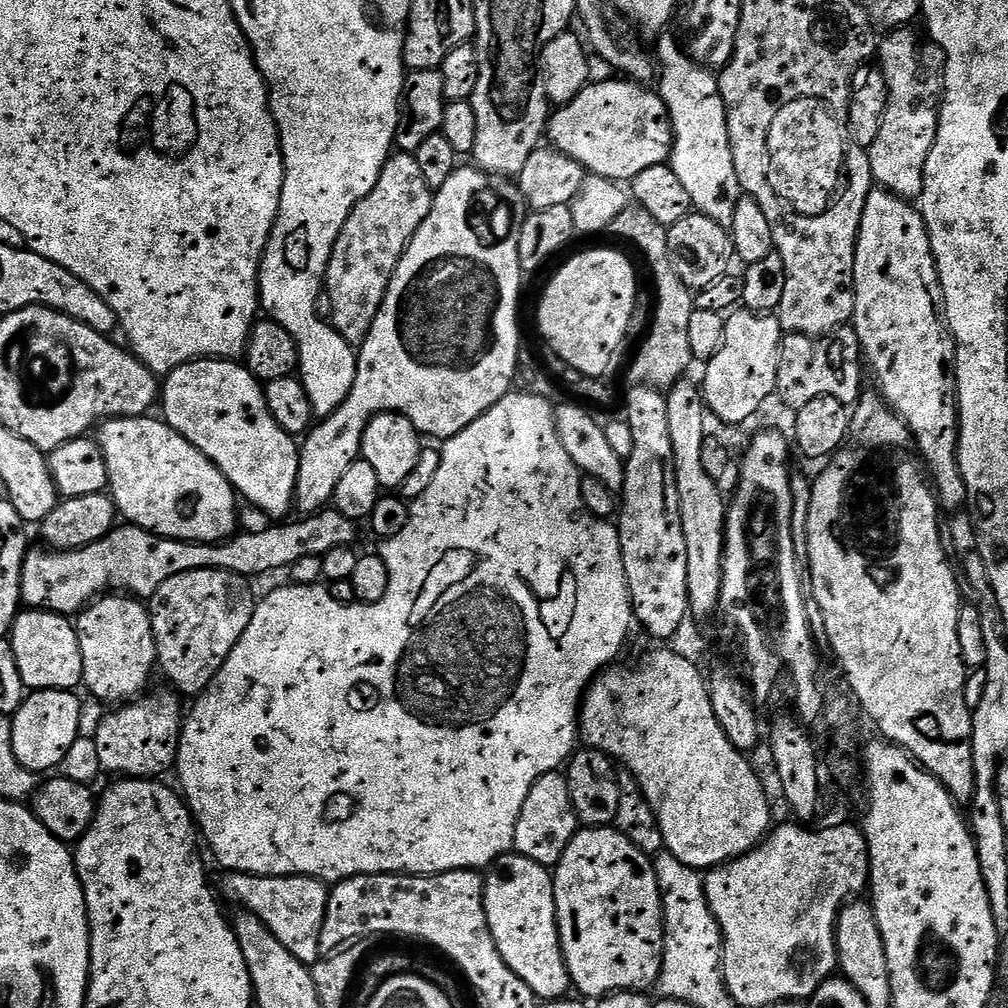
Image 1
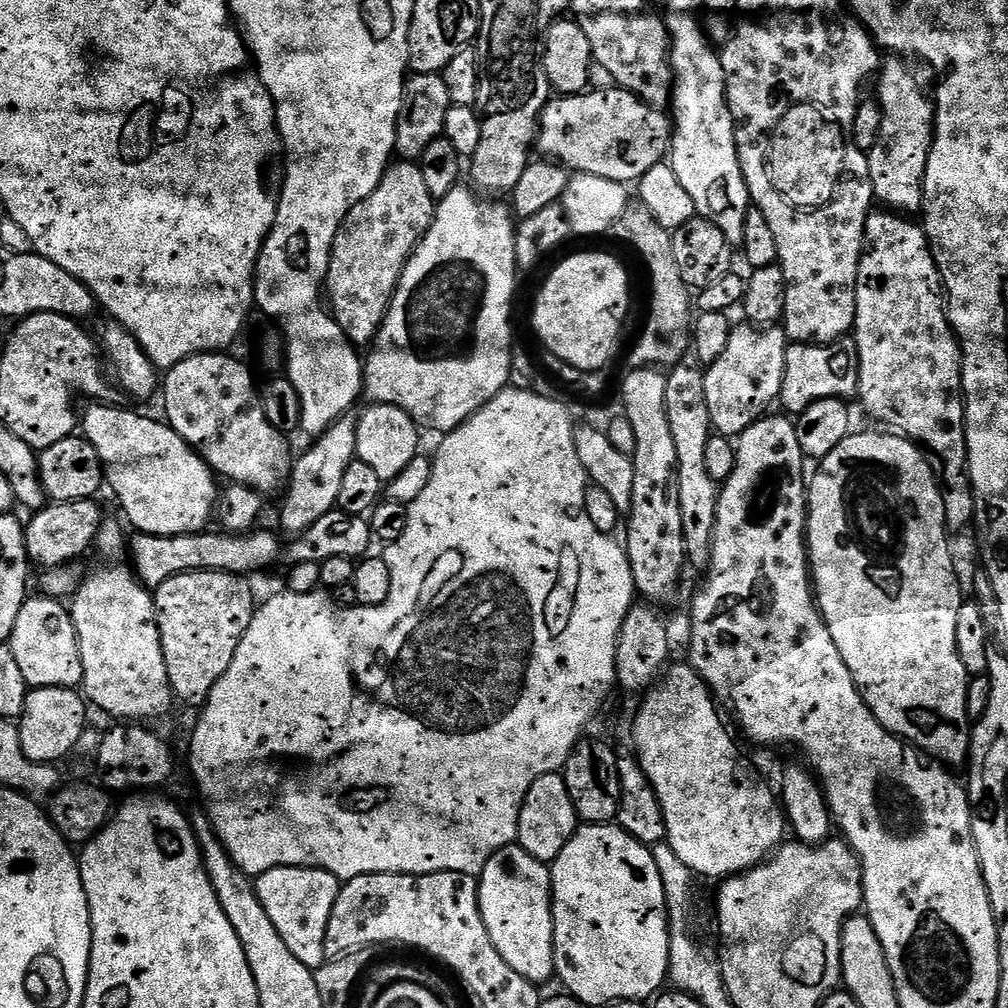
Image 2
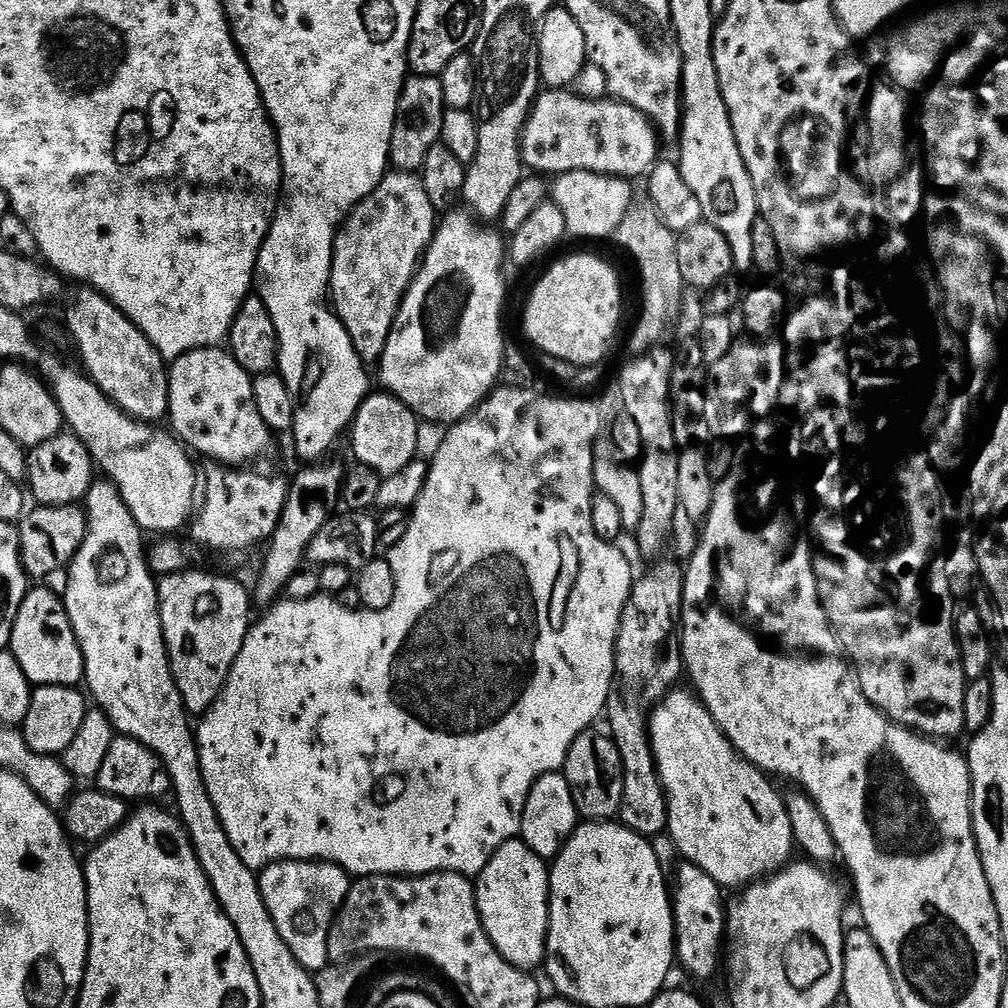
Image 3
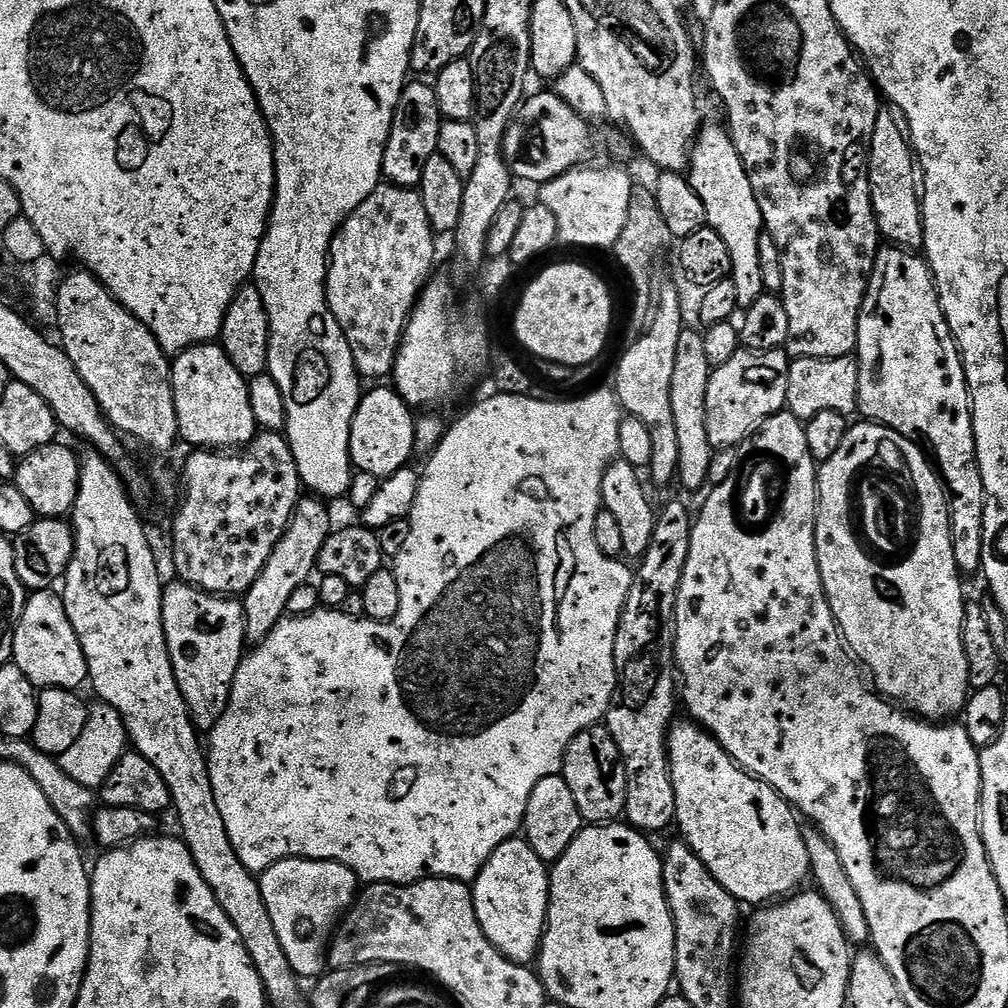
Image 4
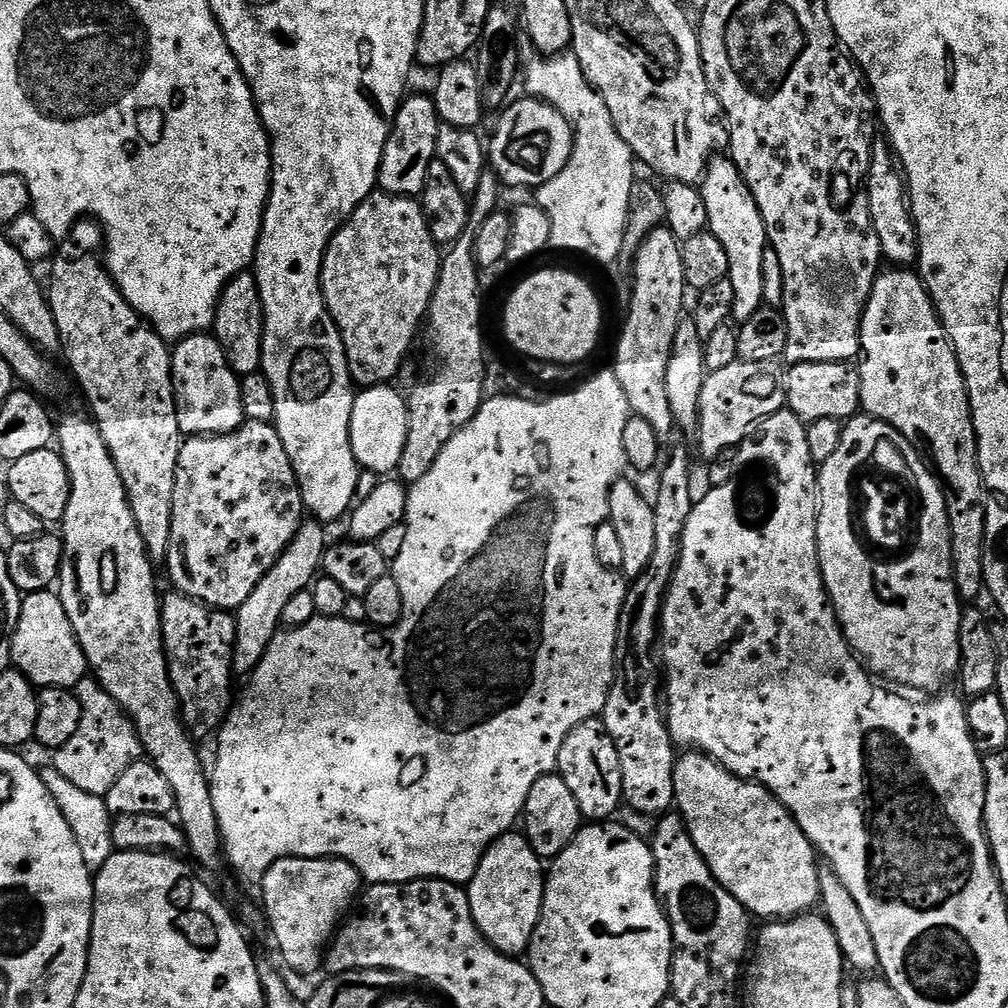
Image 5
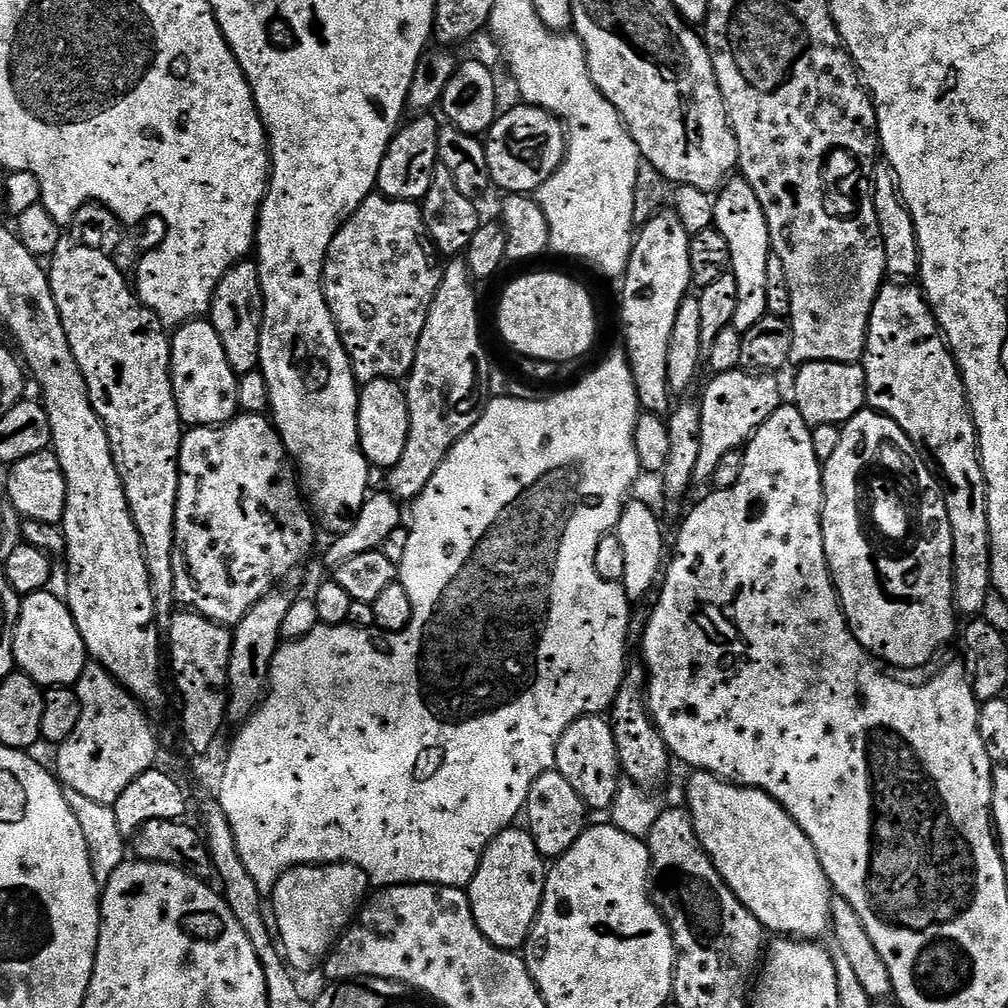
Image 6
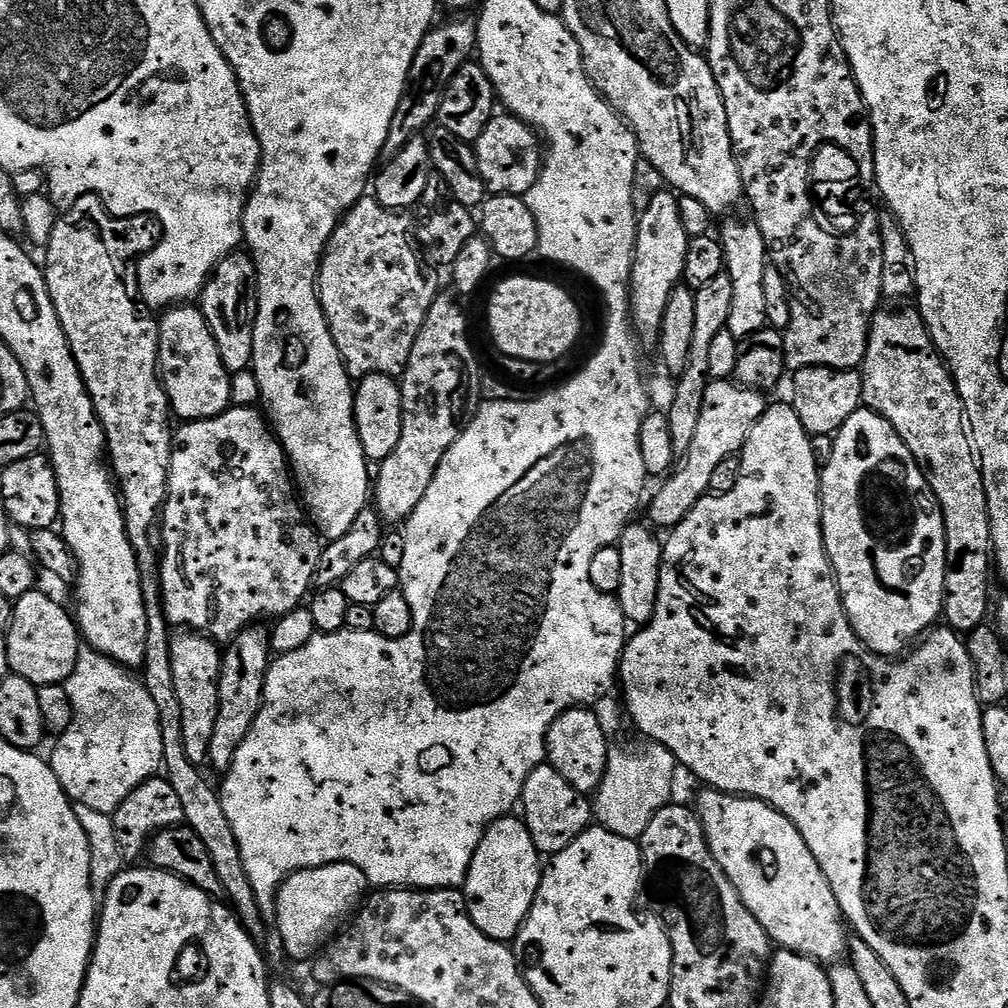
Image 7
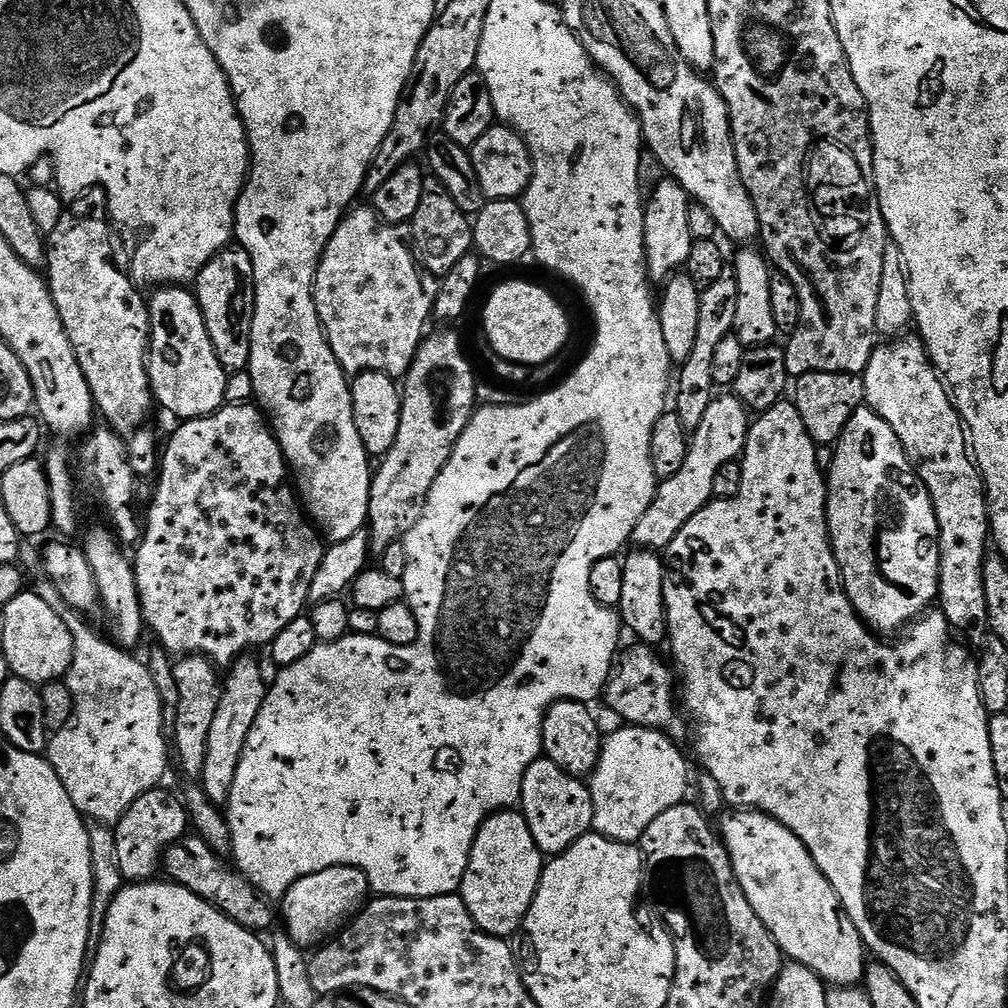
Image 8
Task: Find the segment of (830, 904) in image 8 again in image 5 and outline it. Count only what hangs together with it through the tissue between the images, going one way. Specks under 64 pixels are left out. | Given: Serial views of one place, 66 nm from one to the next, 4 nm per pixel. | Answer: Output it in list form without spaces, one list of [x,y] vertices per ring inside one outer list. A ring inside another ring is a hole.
[[[688,750],[676,762],[675,807],[683,816],[690,838],[710,866],[714,878],[718,878],[721,886],[734,894],[734,898],[738,898],[753,917],[803,916],[819,905],[821,865],[816,864],[818,853],[792,813],[767,788],[736,776],[702,751]]]

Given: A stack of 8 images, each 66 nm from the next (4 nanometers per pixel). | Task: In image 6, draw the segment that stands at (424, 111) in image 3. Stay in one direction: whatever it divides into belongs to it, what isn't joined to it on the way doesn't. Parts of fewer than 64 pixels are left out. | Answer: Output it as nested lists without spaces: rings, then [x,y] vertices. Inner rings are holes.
[[[416,114],[413,117],[412,121],[409,119],[392,137],[378,170],[376,188],[379,195],[389,196],[391,200],[423,201],[426,190],[430,190],[430,182],[434,178],[434,170],[440,158],[438,134],[441,125],[436,124],[432,114]]]

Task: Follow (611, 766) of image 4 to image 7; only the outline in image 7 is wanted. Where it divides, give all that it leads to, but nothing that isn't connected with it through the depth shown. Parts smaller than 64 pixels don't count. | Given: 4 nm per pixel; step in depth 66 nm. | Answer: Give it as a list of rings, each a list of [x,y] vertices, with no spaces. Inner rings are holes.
[[[588,706],[572,708],[564,712],[552,724],[548,732],[547,763],[551,764],[574,790],[585,794],[595,794],[600,790],[600,783],[608,769],[608,736],[604,733],[604,724],[592,713]]]

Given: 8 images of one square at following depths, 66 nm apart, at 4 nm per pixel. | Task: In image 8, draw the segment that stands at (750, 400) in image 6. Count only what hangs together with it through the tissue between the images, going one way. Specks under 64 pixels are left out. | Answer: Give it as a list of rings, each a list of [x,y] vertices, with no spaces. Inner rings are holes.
[[[735,394],[717,395],[710,402],[702,422],[698,422],[695,432],[691,433],[686,462],[674,478],[659,481],[656,497],[652,500],[650,510],[638,518],[638,526],[634,526],[631,543],[640,550],[667,550],[670,542],[713,499],[714,474],[726,466],[726,462],[736,460],[743,453],[750,427],[749,409]]]

